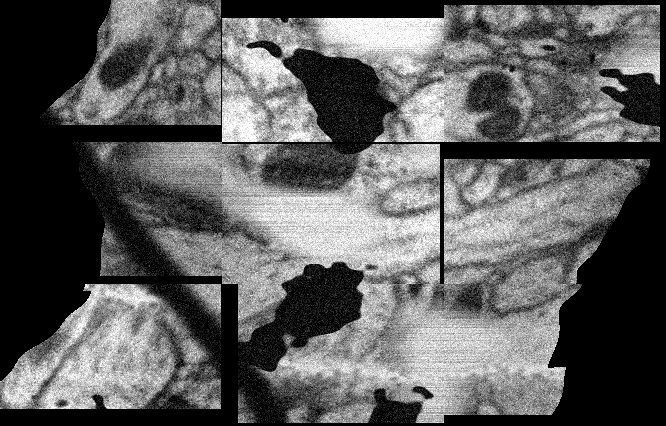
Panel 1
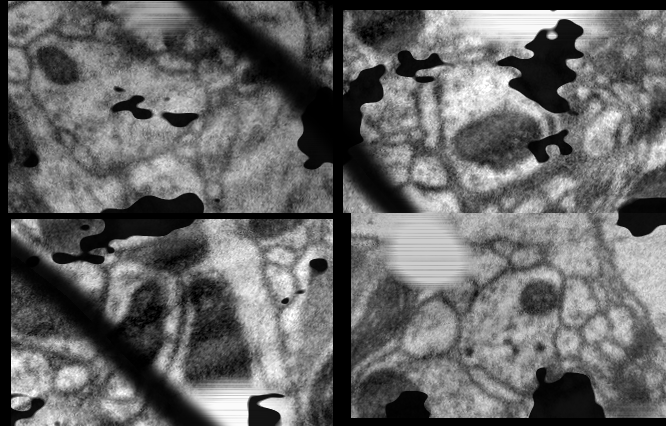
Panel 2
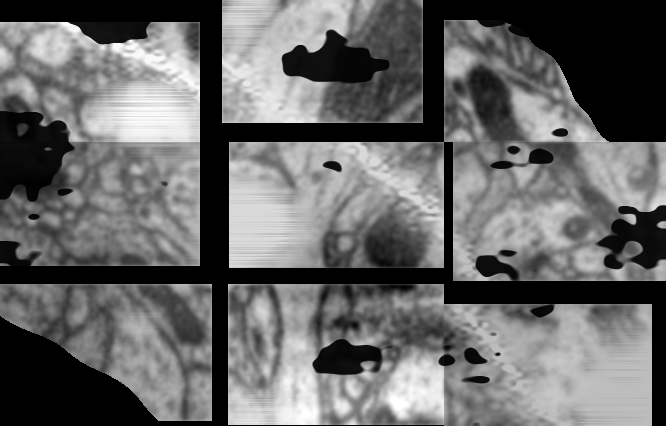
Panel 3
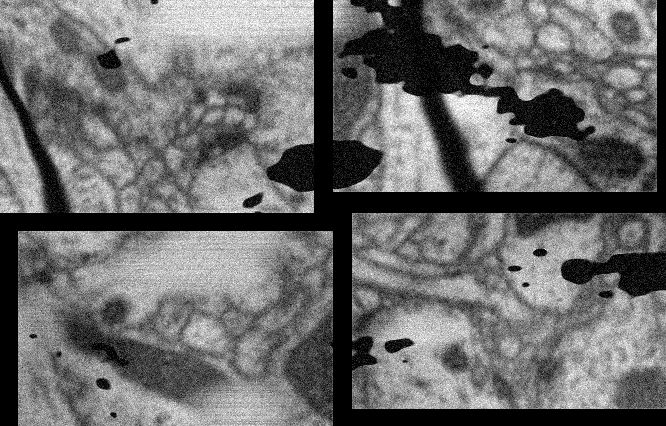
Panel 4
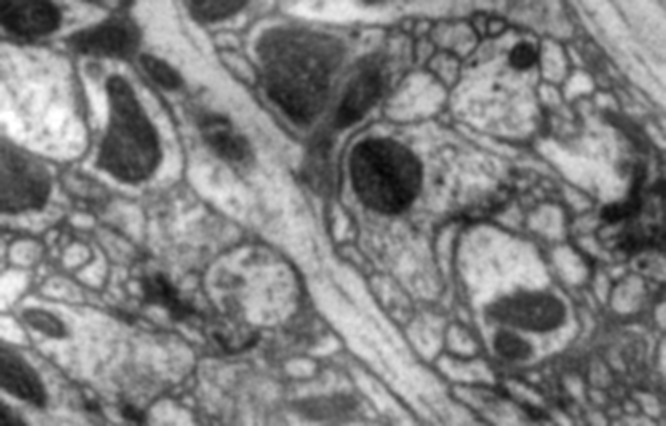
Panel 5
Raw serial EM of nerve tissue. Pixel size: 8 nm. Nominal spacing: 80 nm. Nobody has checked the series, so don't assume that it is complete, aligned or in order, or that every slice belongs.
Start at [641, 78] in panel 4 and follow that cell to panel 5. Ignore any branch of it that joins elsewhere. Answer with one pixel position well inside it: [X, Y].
[24, 252]

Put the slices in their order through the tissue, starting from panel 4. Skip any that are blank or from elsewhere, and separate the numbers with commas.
4, 3, 1, 5, 2

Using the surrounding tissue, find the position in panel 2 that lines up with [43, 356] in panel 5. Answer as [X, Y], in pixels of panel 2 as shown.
[35, 98]

